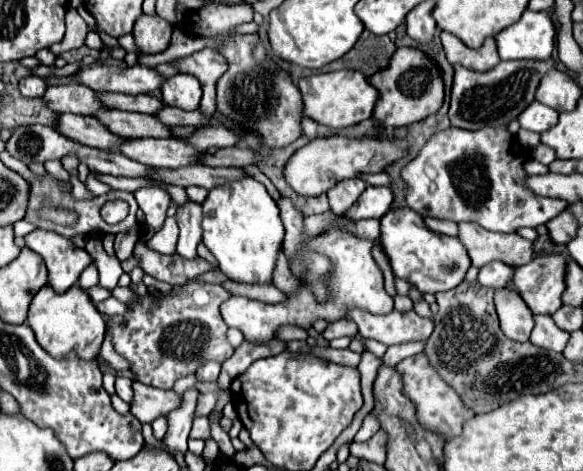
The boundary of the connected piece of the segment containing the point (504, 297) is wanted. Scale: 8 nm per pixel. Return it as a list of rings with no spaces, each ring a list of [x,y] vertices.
[[[503,288],[503,290],[495,292],[495,306],[497,306],[501,332],[509,340],[527,342],[531,336],[531,330],[535,326],[533,314],[527,308],[527,304],[523,300],[519,300],[519,296],[515,296],[515,292],[511,292],[509,288]]]

